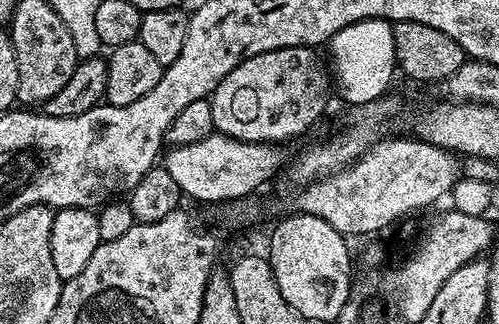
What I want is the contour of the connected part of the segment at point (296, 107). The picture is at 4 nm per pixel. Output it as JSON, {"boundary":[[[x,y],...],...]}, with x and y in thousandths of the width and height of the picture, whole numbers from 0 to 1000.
{"boundary":[[[599,142],[587,148],[561,148],[555,157],[529,160],[525,170],[505,173],[503,182],[491,185],[463,219],[461,231],[455,231],[441,250],[439,269],[423,293],[421,324],[425,330],[425,373],[429,401],[437,410],[455,414],[463,426],[475,426],[481,435],[503,438],[527,438],[537,441],[571,441],[575,429],[587,429],[607,414],[619,392],[627,389],[645,355],[659,299],[659,275],[663,287],[663,238],[659,228],[657,204],[653,191],[633,167],[637,164],[629,148],[621,142]]]}

